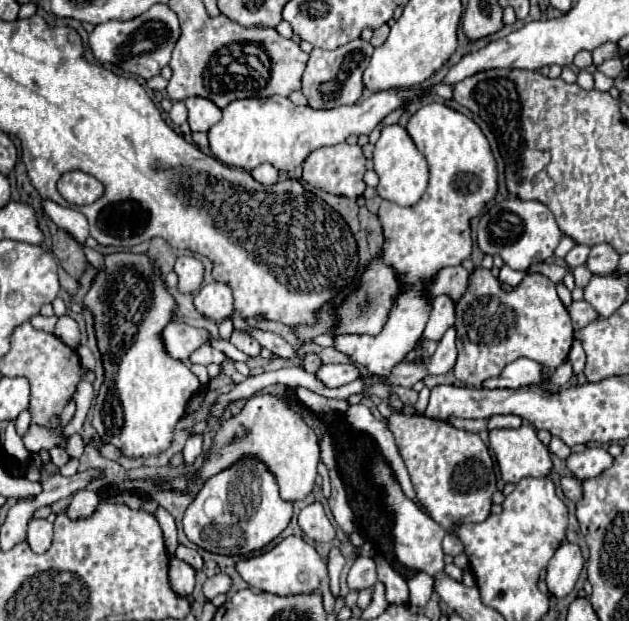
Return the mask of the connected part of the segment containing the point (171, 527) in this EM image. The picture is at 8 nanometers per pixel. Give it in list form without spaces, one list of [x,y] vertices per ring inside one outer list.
[[[158,506],[158,508],[156,508],[156,520],[158,520],[158,524],[160,524],[162,532],[164,532],[164,542],[166,542],[168,554],[170,554],[170,558],[174,558],[174,550],[176,550],[176,546],[178,546],[174,518],[172,518],[172,514],[170,514],[166,508]]]

